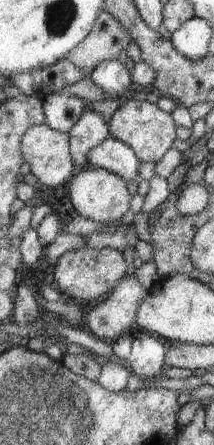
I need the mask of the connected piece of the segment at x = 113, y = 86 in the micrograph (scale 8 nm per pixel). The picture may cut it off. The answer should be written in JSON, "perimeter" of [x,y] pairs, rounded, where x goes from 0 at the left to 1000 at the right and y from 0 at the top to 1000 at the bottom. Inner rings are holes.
{"perimeter":[[[551,130],[467,139],[425,173],[467,198],[486,198],[495,211],[533,216],[533,222],[593,218],[626,193],[607,173],[607,157],[589,155],[589,148],[570,144],[570,135]]]}

